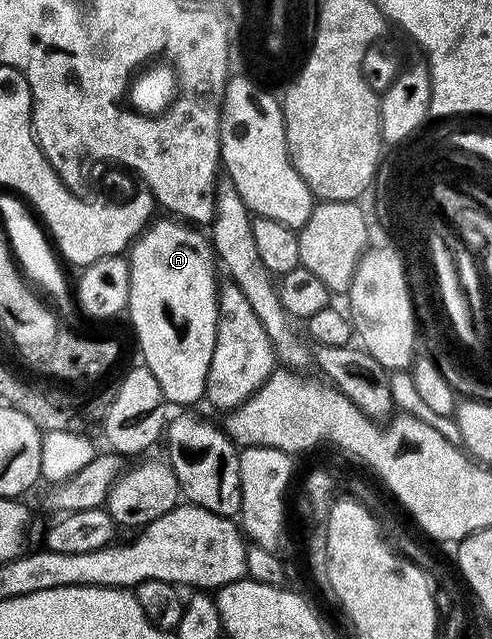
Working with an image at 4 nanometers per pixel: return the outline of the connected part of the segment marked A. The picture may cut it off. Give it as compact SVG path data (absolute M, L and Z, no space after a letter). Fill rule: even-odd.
M172 216L157 217L145 229L144 233L132 243L126 257L130 268L130 296L126 318L132 321L132 330L136 333L136 342L140 345L143 365L157 377L165 403L172 402L176 408L192 408L199 398L206 394L206 379L210 368L208 354L214 356L212 339L212 322L220 323L220 311L212 314L212 295L218 292L216 270L218 262L214 257L211 241L199 234L199 229L185 224ZM180 322L184 326L192 326L192 330L180 330Z

